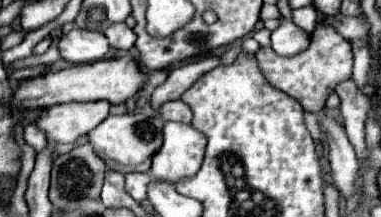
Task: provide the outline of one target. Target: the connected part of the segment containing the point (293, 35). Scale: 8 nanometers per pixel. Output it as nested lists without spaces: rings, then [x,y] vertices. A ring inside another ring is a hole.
[[[280,19],[280,27],[272,31],[272,49],[282,57],[294,57],[306,51],[310,45],[310,35],[296,27],[292,21]]]

